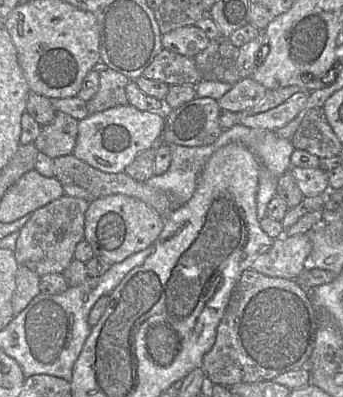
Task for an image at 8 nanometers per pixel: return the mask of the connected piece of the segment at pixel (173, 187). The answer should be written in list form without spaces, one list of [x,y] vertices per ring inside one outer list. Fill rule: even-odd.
[[[236,124],[229,129],[224,129],[221,135],[211,144],[199,147],[168,144],[171,151],[171,164],[168,170],[161,175],[153,175],[145,183],[155,189],[168,192],[176,201],[176,207],[186,203],[194,194],[200,173],[209,157],[224,145],[239,142],[239,139],[251,132],[251,128]]]

